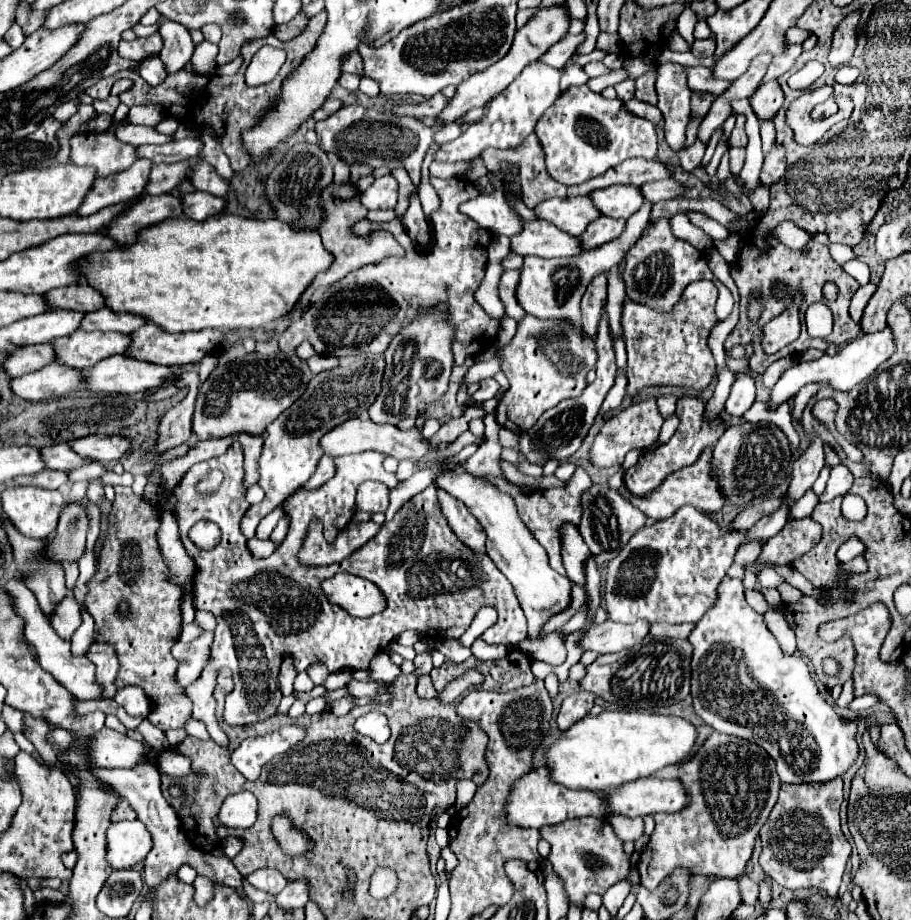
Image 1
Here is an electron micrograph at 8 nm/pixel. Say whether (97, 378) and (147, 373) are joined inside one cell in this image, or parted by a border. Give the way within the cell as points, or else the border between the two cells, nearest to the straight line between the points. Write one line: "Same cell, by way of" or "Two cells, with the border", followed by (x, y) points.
Same cell, by way of (124, 382), (147, 376)

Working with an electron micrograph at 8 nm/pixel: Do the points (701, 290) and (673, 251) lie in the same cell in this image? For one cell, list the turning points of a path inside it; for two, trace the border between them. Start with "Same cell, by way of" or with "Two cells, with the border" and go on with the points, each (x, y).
Two cells, with the border (645, 305), (662, 313), (669, 313), (681, 301), (683, 290), (690, 283), (707, 279), (708, 281), (713, 281), (718, 290), (715, 313), (719, 321)

